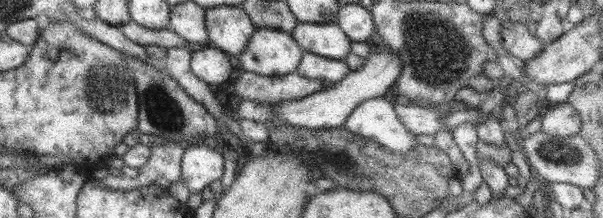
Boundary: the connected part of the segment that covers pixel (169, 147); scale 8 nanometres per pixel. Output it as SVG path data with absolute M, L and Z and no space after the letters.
M172 142L151 146L147 162L138 168L138 174L129 188L154 184L157 178L165 178L170 183L177 181L184 149L185 145Z

